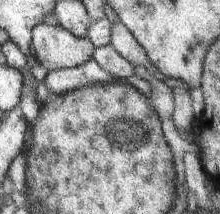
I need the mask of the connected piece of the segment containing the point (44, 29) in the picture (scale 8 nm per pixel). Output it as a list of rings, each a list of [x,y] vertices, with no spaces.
[[[43,23],[34,30],[33,50],[49,71],[56,71],[87,63],[95,54],[95,45],[63,25]]]

